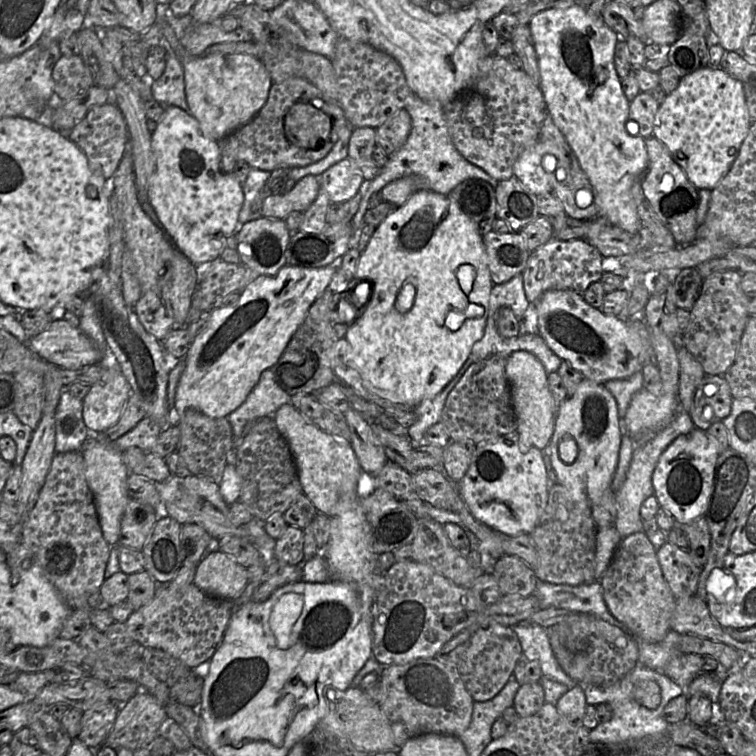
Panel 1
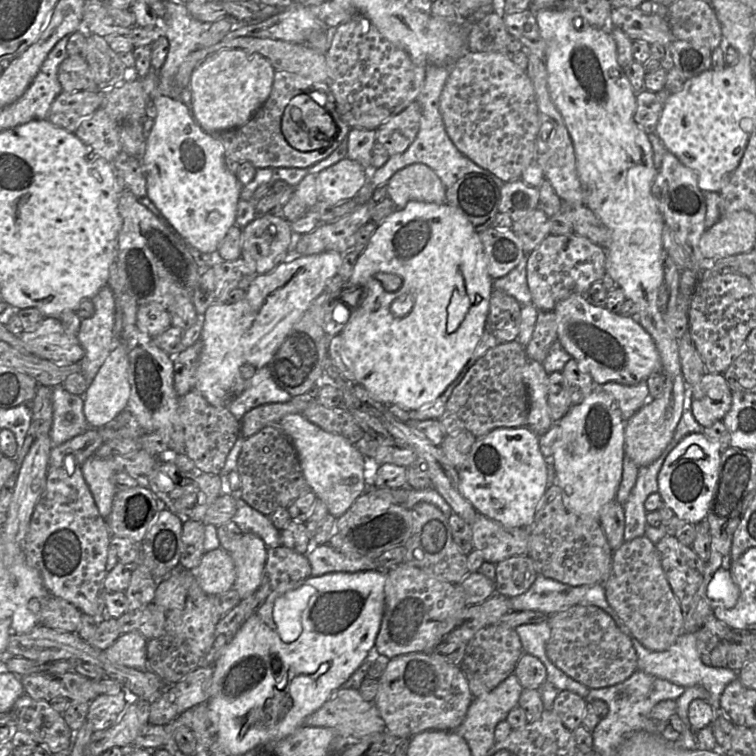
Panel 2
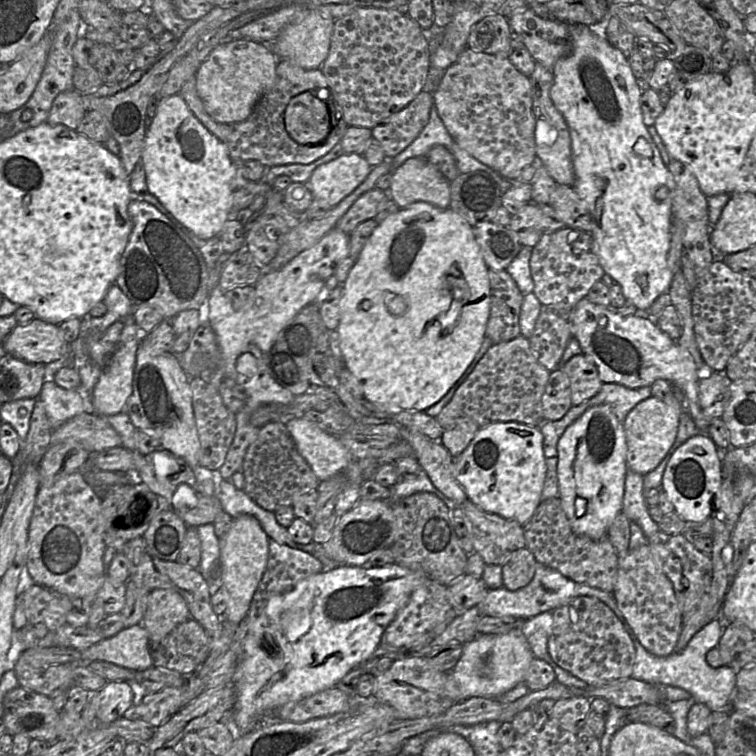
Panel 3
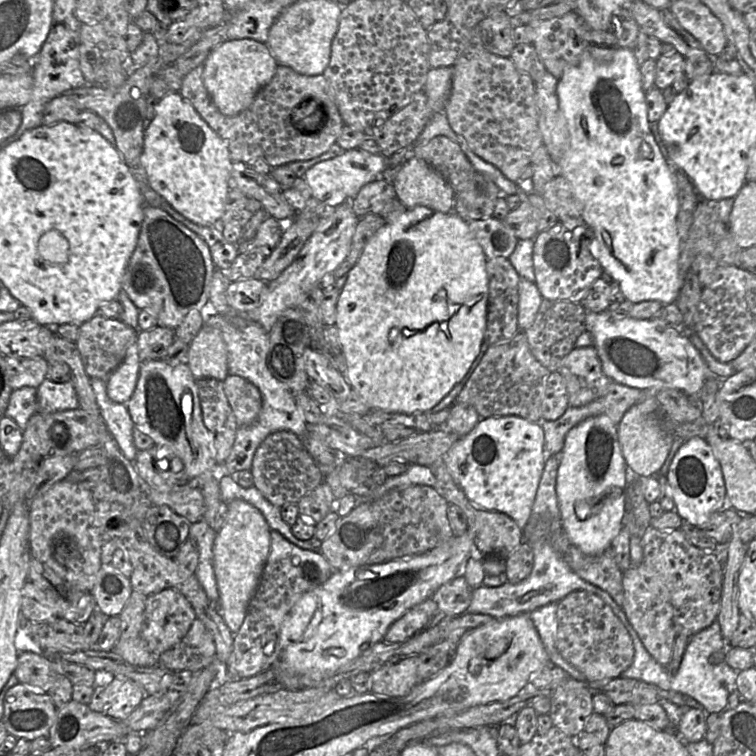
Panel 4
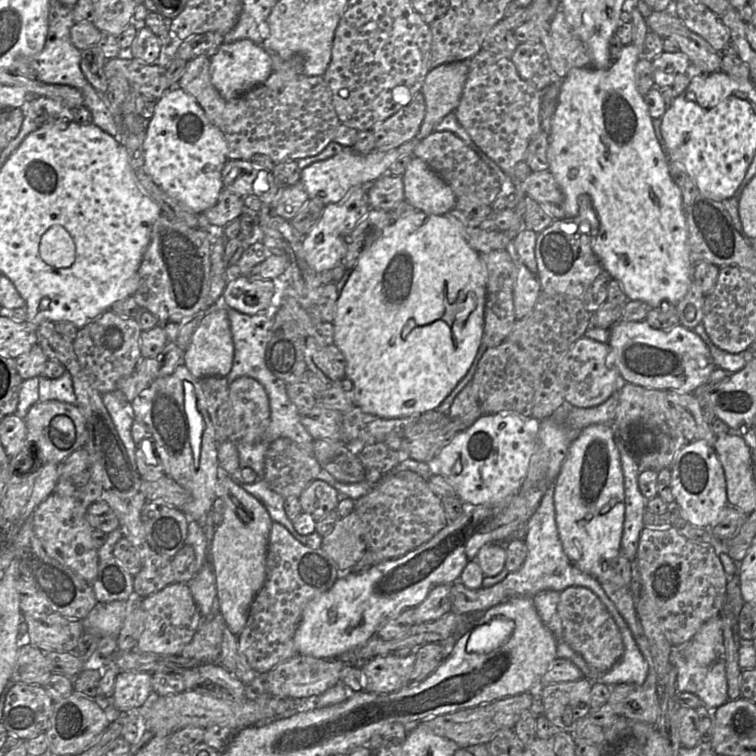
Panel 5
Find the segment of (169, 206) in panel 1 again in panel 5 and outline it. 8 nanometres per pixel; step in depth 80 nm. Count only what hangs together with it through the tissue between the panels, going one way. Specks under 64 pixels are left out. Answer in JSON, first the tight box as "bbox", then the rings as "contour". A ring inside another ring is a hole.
{"bbox":[144,86,228,214],"contour":[[[173,86],[159,100],[146,130],[144,141],[145,172],[168,196],[197,214],[215,205],[223,189],[222,170],[228,160],[228,145],[221,131],[207,118],[196,100]]]}

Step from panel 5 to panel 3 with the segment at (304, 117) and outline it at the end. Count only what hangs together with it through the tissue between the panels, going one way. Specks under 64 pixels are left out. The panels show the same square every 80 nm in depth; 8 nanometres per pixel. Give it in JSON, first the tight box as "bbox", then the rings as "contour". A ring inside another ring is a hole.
{"bbox":[180,60,348,168],"contour":[[[279,60],[276,67],[275,83],[256,104],[251,115],[244,121],[234,124],[222,124],[214,121],[205,111],[203,102],[196,90],[195,75],[191,77],[181,88],[180,96],[185,100],[195,117],[227,147],[232,161],[244,163],[248,160],[256,160],[266,168],[289,164],[311,164],[328,154],[345,135],[348,125],[343,119],[342,111],[333,97],[327,79],[320,69],[305,70],[293,65],[289,61]],[[310,92],[318,97],[329,111],[329,102],[333,102],[333,114],[336,126],[331,130],[325,142],[317,145],[301,145],[295,142],[287,133],[284,124],[284,111],[289,101],[298,94]]]}

